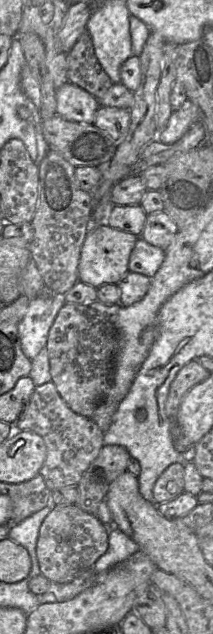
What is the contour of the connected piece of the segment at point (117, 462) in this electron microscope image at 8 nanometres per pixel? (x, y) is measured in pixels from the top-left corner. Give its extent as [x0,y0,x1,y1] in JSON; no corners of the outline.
[76,445,130,515]

